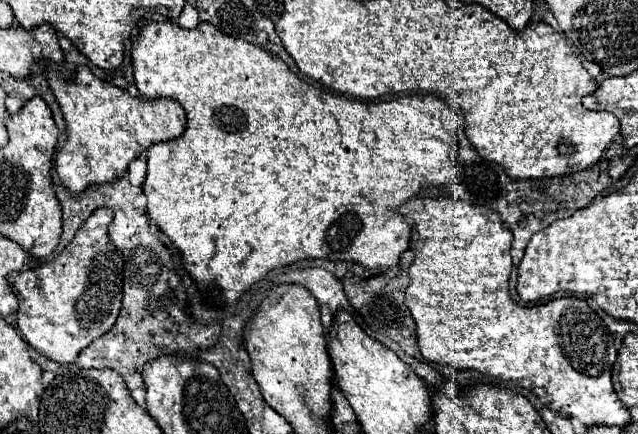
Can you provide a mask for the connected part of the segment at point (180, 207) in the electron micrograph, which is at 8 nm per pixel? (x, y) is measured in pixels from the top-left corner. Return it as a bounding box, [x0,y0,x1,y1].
[131,21,459,303]

